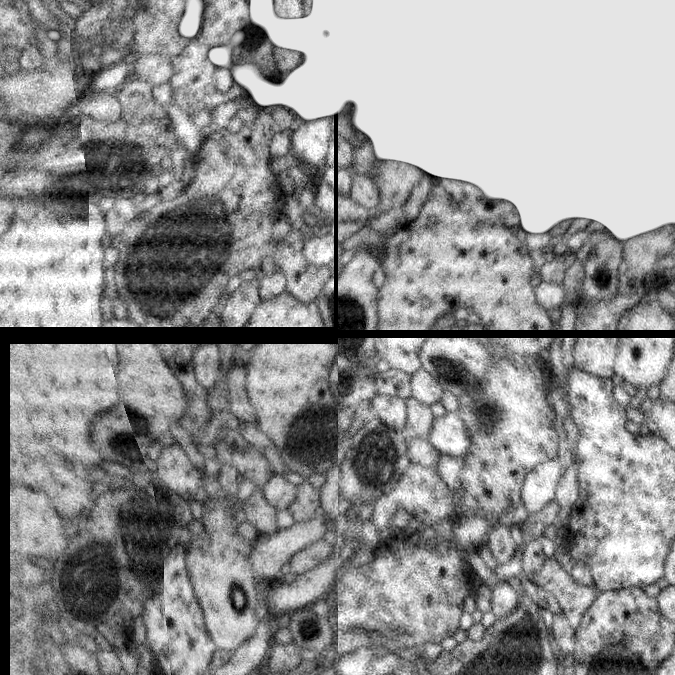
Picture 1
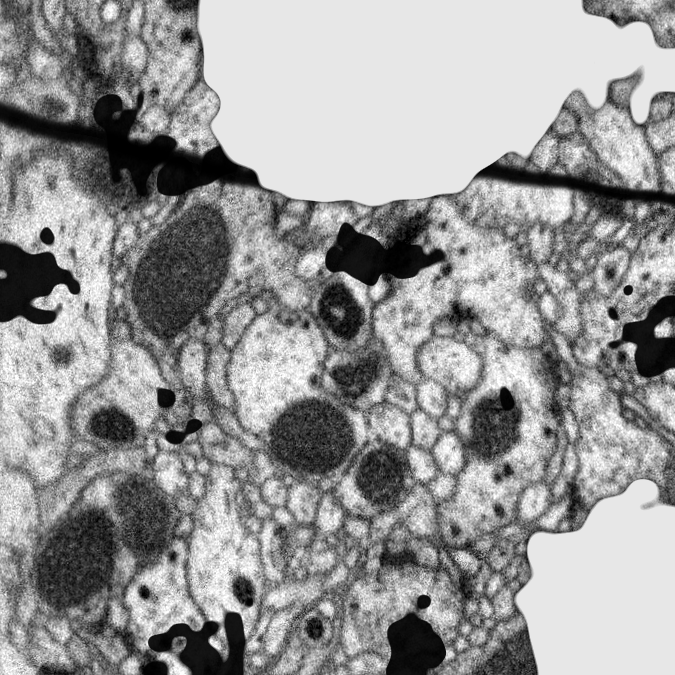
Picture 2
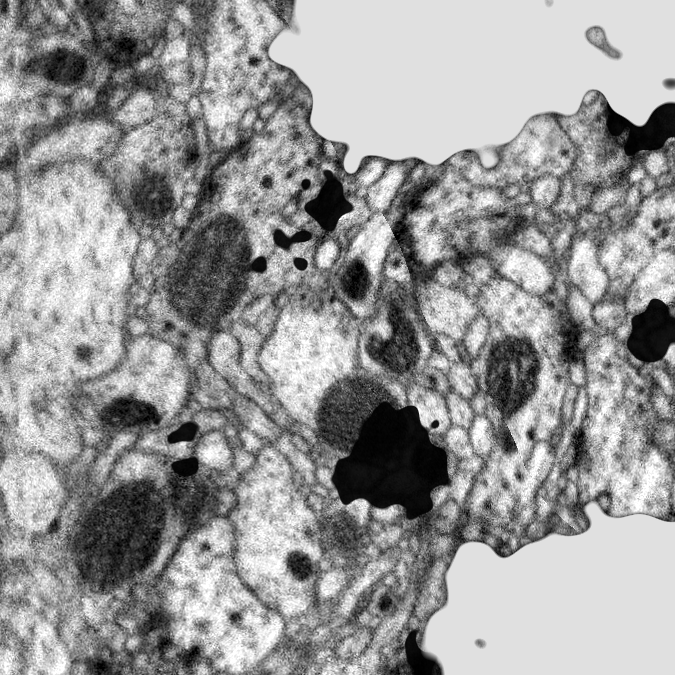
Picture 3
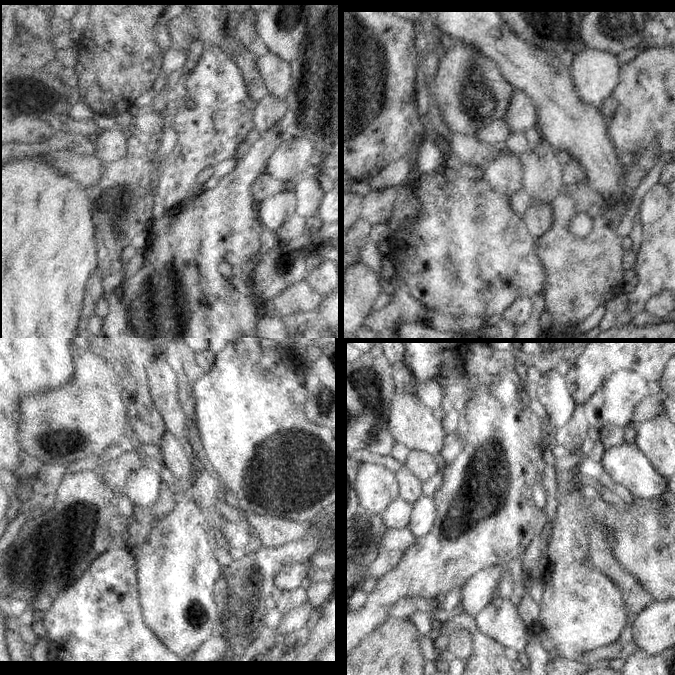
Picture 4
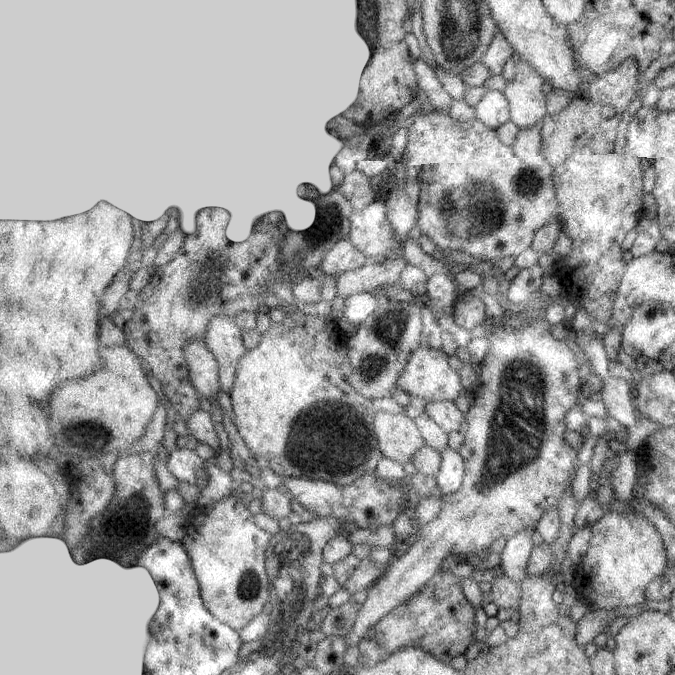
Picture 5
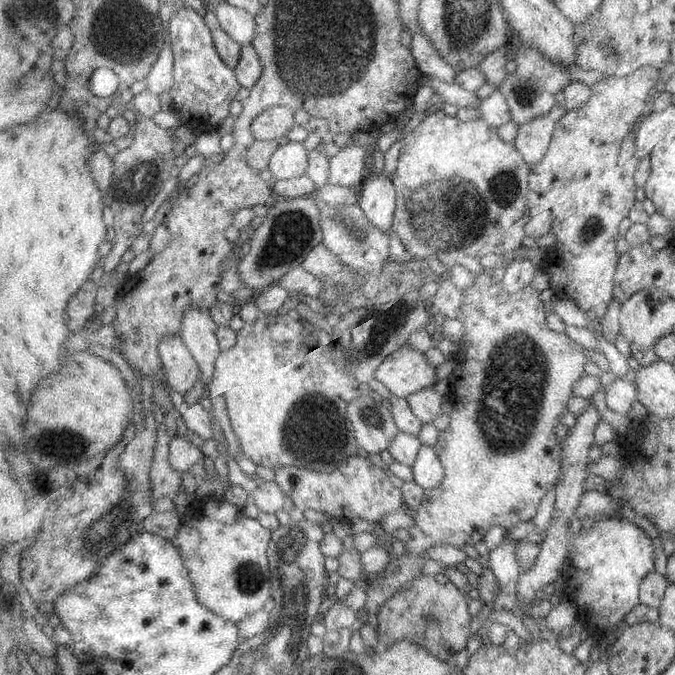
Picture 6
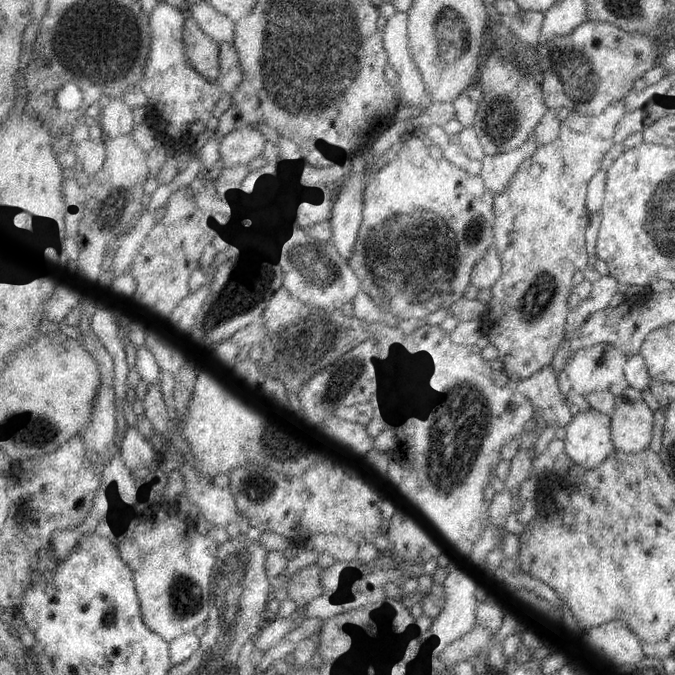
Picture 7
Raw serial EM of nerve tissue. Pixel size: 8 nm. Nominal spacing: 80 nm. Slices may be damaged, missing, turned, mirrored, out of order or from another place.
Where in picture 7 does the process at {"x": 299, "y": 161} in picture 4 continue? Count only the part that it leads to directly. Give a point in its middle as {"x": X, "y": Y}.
{"x": 244, "y": 145}

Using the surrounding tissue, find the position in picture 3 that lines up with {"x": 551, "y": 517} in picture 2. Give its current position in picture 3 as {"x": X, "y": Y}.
{"x": 562, "y": 462}

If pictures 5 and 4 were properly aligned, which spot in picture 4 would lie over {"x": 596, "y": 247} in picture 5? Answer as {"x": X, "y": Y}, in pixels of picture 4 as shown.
{"x": 568, "y": 316}

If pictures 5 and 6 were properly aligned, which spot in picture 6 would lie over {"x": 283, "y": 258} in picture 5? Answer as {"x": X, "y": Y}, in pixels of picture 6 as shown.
{"x": 257, "y": 260}

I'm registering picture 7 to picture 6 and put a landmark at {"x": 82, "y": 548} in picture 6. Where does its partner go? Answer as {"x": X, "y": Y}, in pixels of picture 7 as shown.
{"x": 43, "y": 554}

